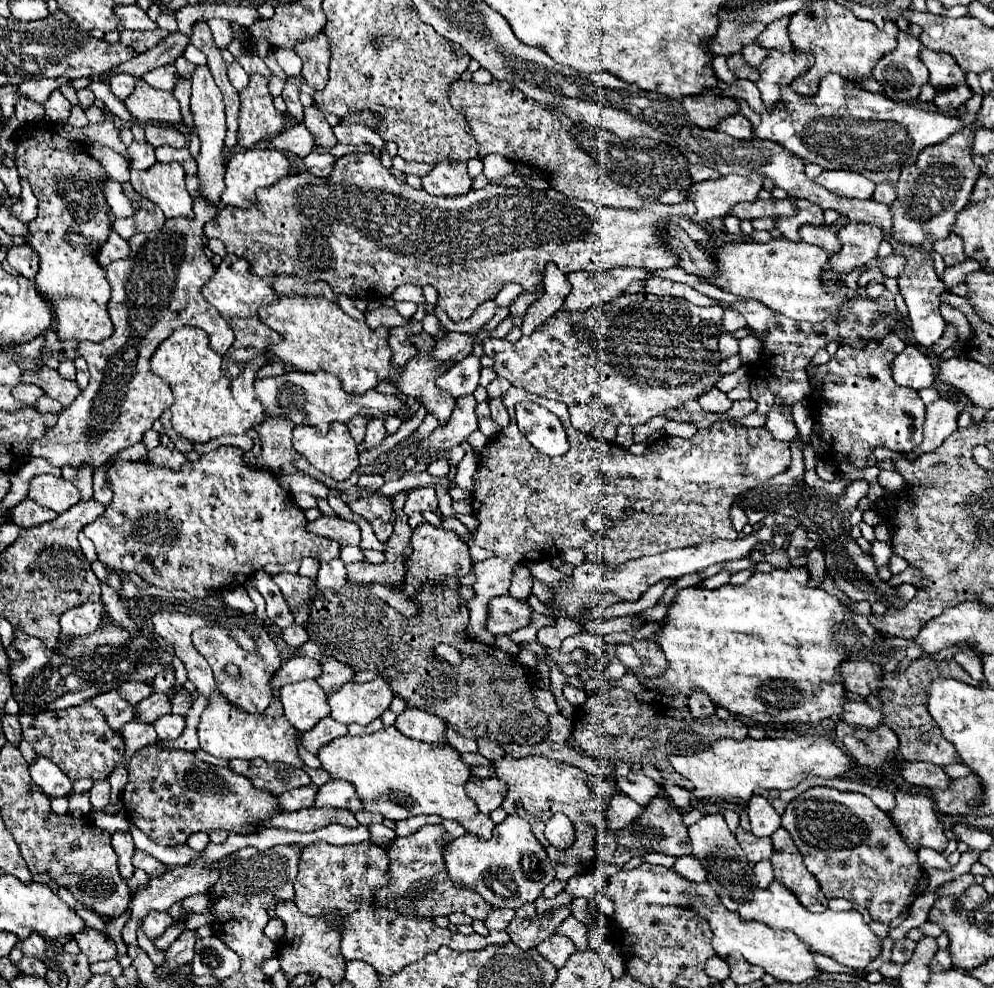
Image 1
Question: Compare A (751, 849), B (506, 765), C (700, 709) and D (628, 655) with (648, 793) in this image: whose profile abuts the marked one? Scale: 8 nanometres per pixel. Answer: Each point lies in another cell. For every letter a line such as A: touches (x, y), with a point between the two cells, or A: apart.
A: apart
B: touches (617, 787)
C: apart
D: apart

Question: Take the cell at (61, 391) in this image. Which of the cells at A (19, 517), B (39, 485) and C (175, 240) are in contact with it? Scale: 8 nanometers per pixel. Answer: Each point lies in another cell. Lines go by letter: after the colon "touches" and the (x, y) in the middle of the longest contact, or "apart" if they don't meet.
A: apart
B: apart
C: touches (72, 400)

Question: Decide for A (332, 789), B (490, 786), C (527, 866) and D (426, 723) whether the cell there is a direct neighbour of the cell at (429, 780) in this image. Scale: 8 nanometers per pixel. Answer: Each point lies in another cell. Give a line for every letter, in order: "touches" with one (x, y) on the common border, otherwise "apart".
A: touches (355, 789)
B: touches (473, 799)
C: touches (482, 838)
D: touches (417, 739)

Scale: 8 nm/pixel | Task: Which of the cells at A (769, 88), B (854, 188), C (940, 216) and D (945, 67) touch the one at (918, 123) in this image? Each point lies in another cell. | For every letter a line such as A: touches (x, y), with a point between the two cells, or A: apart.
A: touches (760, 95)
B: touches (855, 172)
C: touches (922, 150)
D: apart

